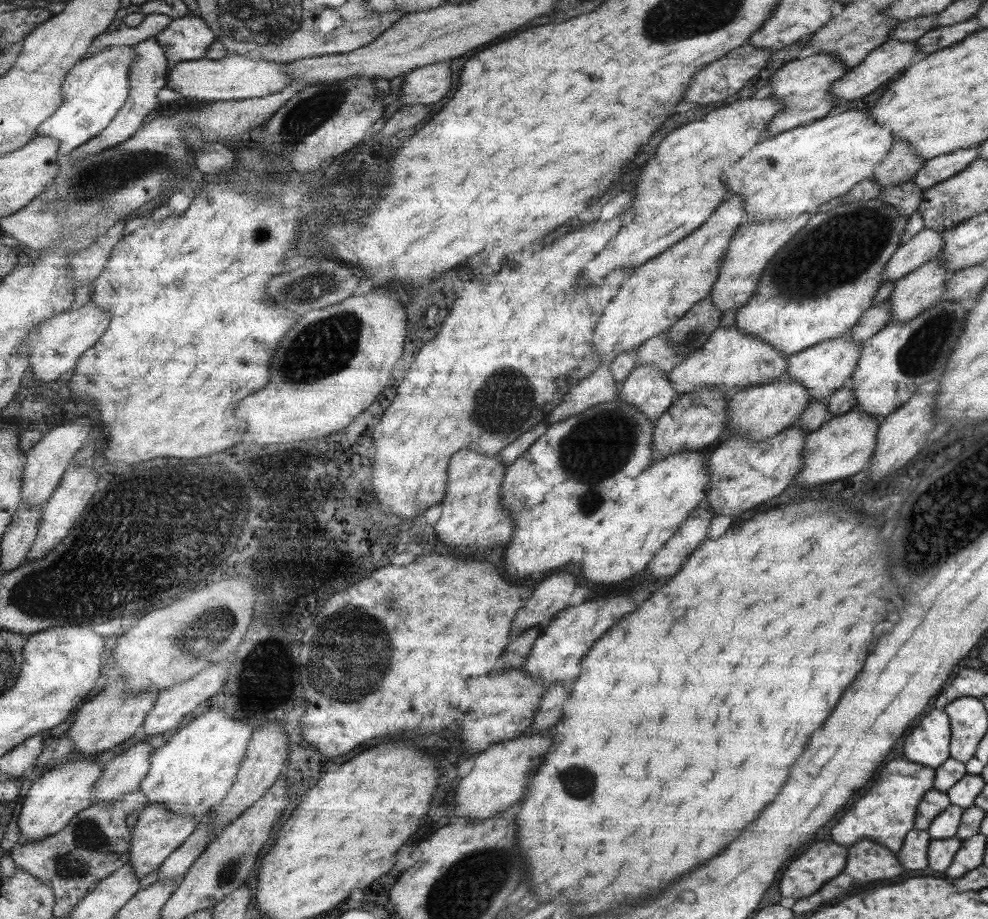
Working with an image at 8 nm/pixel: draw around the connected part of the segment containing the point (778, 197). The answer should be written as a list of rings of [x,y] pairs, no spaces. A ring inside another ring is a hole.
[[[852,109],[833,116],[827,115],[824,118],[814,120],[812,124],[792,128],[792,130],[783,132],[782,135],[774,136],[773,138],[766,138],[764,144],[756,144],[754,152],[748,154],[748,156],[744,156],[744,160],[740,160],[740,164],[736,164],[736,168],[732,168],[732,172],[728,172],[728,198],[730,199],[732,196],[742,196],[742,198],[744,198],[744,202],[746,203],[743,204],[743,208],[747,213],[745,218],[746,223],[758,222],[758,220],[774,220],[774,218],[780,218],[780,220],[796,219],[807,213],[810,214],[810,216],[814,216],[818,213],[821,204],[833,198],[838,198],[842,196],[842,194],[847,194],[856,184],[862,183],[864,179],[871,178],[871,176],[874,175],[876,164],[884,158],[884,154],[886,154],[886,152],[890,150],[890,146],[892,146],[892,132],[884,126],[884,128],[880,130],[880,134],[874,134],[876,128],[878,128],[878,126],[876,126],[876,122],[870,118],[870,114],[866,116],[864,112],[858,112],[858,110]]]

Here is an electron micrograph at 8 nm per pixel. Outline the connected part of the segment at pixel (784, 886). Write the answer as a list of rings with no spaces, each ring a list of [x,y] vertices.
[[[834,842],[814,844],[802,858],[794,860],[784,872],[780,892],[784,898],[806,898],[820,890],[822,884],[832,880],[846,866],[847,847]]]

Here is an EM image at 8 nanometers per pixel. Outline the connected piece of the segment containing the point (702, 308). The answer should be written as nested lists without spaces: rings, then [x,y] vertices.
[[[710,295],[686,312],[668,331],[668,344],[674,348],[676,360],[682,362],[708,342],[720,324],[723,313],[714,306]]]

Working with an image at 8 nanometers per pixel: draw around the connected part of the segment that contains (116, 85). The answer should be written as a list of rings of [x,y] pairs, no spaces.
[[[136,45],[135,46],[112,46],[106,48],[104,52],[82,60],[71,71],[71,75],[67,77],[63,87],[64,105],[56,112],[52,119],[48,119],[46,123],[40,127],[38,136],[51,137],[61,143],[60,156],[63,158],[66,155],[74,153],[77,149],[81,149],[84,144],[100,137],[112,121],[116,119],[120,112],[128,103],[128,95],[130,94],[130,70],[132,63],[136,61]]]

